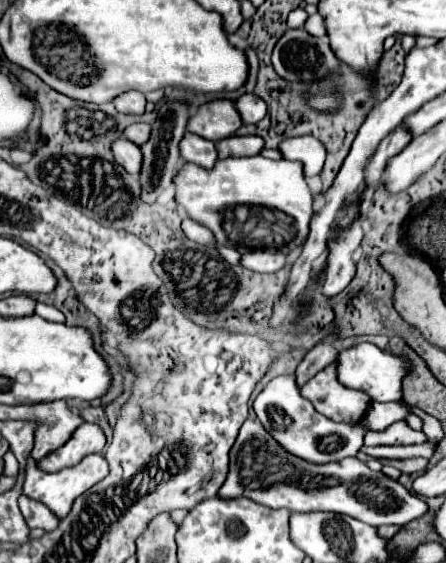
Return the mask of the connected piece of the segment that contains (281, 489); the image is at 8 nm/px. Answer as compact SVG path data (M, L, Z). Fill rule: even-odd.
M258 419L242 423L230 449L228 477L218 491L218 497L248 497L270 509L284 507L298 513L336 511L352 515L368 525L406 525L428 511L426 503L418 495L410 493L382 471L368 471L366 463L358 459L342 459L336 463L336 469L330 469L330 463L318 465L282 451L272 437L266 437L266 429Z

